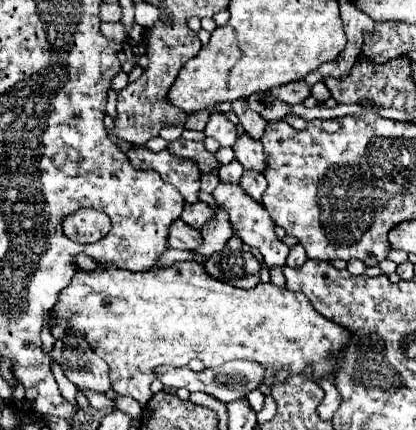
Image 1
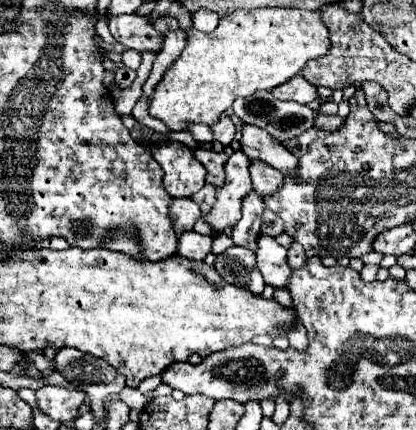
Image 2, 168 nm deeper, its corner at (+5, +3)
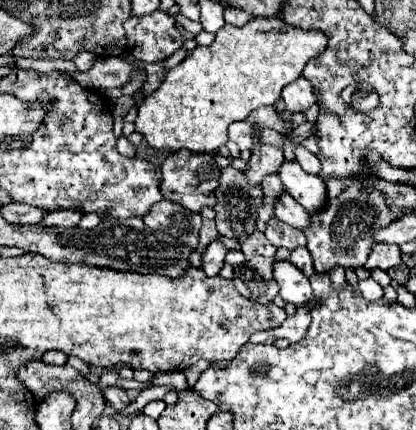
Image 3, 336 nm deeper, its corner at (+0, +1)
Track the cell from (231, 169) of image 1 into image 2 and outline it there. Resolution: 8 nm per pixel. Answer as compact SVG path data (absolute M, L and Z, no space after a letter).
M239 150L229 156L225 166L225 184L217 190L217 202L207 214L207 222L217 230L223 232L227 226L235 226L241 214L243 198L253 190L251 174L249 174L251 160Z

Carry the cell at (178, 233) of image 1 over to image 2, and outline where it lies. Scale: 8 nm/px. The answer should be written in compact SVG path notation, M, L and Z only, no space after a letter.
M183 232L177 244L177 250L181 256L189 260L205 260L205 256L211 252L211 236L203 236L197 232Z

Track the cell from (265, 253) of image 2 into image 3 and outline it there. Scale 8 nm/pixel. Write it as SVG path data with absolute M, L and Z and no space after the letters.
M290 260L274 262L272 274L276 276L276 284L280 286L280 296L284 298L284 302L292 302L292 304L300 306L310 300L310 296L312 296L310 282L298 268L294 268L294 264Z

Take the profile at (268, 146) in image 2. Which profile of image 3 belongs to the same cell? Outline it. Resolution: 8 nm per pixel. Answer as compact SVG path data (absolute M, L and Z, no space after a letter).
M284 160L282 168L278 168L278 178L284 188L294 196L298 204L302 204L310 214L318 212L326 200L326 184L316 174L308 174L298 160Z

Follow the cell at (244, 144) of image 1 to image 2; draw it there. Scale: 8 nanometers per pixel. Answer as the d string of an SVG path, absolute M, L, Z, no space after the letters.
M255 160L251 164L251 178L255 184L255 194L259 194L259 198L273 196L283 184L283 174L279 174L279 170L271 170L271 166L263 166L263 162Z

